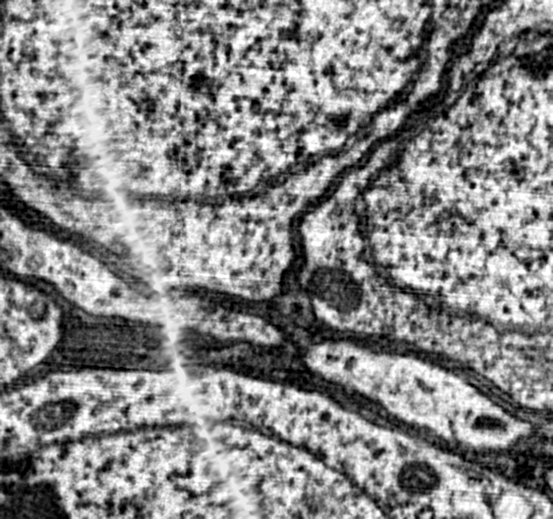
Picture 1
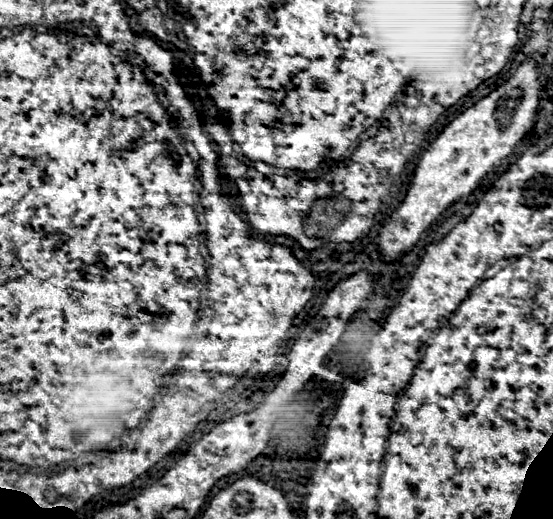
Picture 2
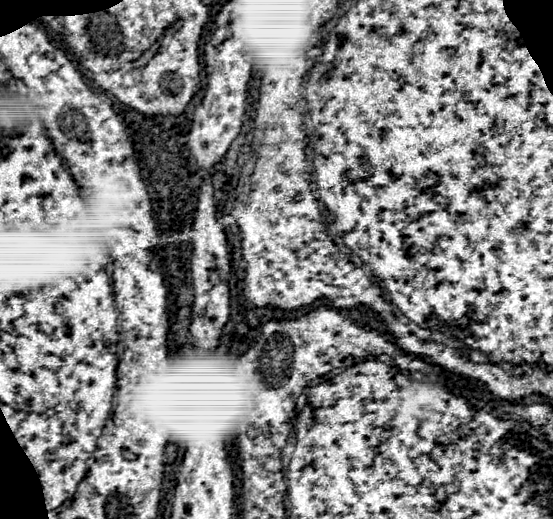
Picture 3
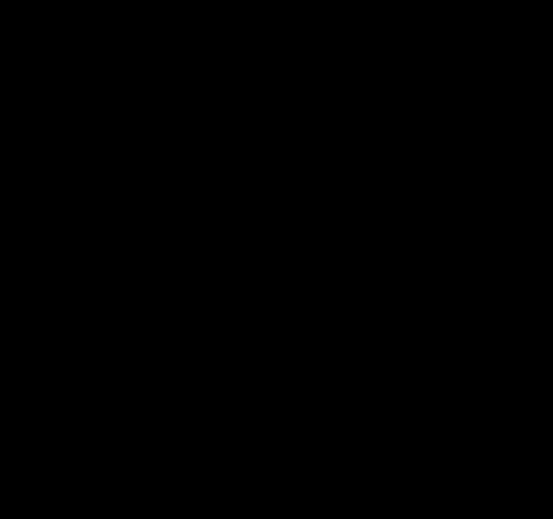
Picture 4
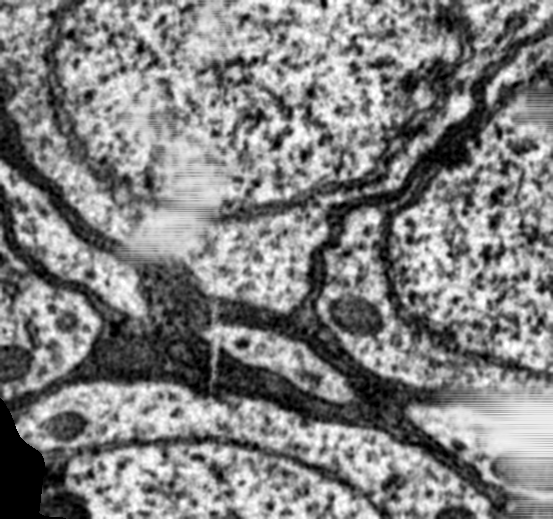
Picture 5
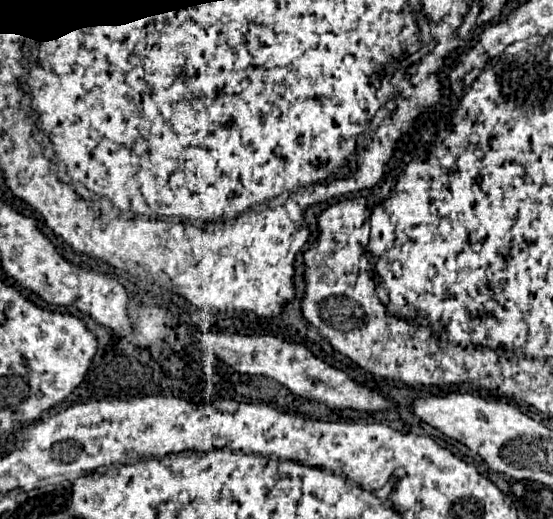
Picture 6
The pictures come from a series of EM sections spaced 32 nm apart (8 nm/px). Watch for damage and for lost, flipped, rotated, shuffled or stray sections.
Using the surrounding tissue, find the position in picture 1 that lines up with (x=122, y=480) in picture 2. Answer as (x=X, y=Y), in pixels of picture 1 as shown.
(x=21, y=189)

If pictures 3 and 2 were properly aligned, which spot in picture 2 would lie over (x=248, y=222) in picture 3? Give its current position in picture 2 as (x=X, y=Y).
(x=263, y=345)

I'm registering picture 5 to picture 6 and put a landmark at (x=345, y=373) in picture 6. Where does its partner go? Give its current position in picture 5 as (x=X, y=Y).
(x=350, y=374)

